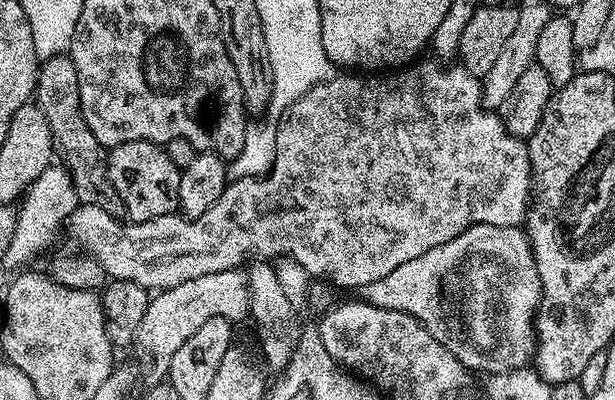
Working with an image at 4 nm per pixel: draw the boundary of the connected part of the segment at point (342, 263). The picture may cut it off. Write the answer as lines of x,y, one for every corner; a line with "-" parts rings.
417,60
404,68
394,69
384,76
362,76
357,72
341,72
317,86
312,86
302,98
295,100
295,104
285,111
279,122
281,127
276,127
277,155
273,166
262,177
230,181
225,187
223,196
219,196
219,200
215,200
215,204
211,204
211,208
207,208
203,216
186,218
174,212
167,216
159,216
155,220
131,222
122,220
118,215
108,214
104,206
81,204
69,217
67,234
69,230
74,244
77,245
74,247
80,248
90,258
97,259
110,279
131,280
145,290
156,292
175,288
175,284
195,280
211,272
244,267
250,260
285,259
299,264
314,279
325,277
327,281
334,282
337,286
360,288
381,280
389,272
399,268
399,264
407,264
407,260
415,260
415,256
423,256
423,252
431,252
431,248
439,248
439,244
455,240
455,236
459,236
475,224
521,226
525,221
525,215
529,212
533,193
533,173
528,145
511,132
507,132
500,113
486,108
485,99
481,96
482,79
478,75
467,72
467,68
460,64
442,64
437,60
421,61

